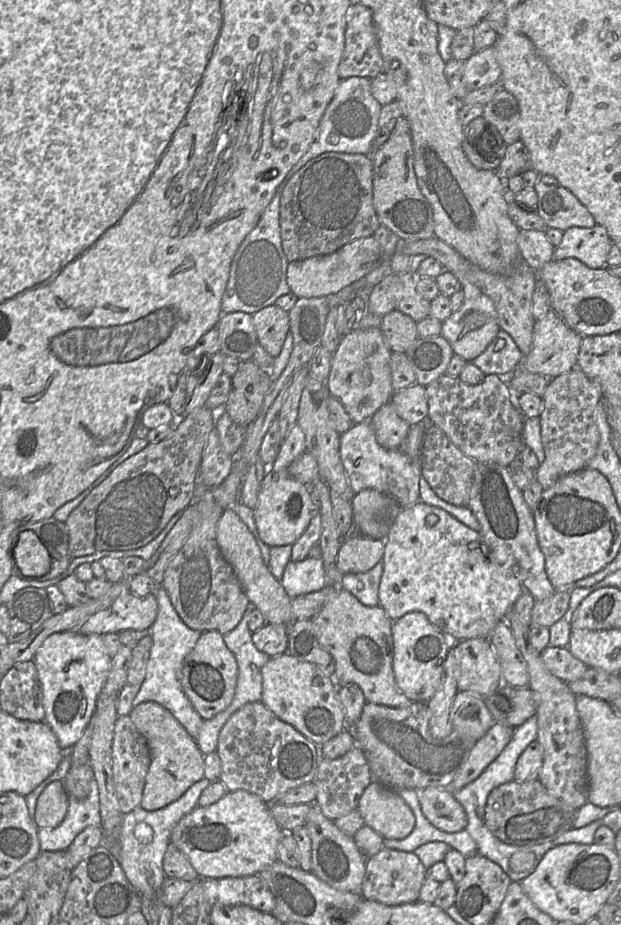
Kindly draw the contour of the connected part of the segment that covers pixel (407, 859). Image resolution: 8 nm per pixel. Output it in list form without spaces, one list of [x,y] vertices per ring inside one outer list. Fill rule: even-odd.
[[[387,847],[366,857],[365,873],[360,887],[361,897],[385,905],[400,905],[419,901],[421,887],[426,879],[426,868],[413,852]]]

